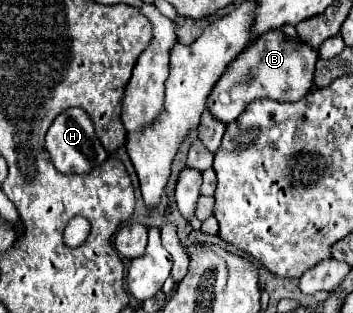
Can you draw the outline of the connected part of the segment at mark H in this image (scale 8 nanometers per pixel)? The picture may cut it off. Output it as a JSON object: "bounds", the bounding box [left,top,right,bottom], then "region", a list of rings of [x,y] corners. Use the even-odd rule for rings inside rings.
{"bounds":[46,107,108,173],"region":[[[80,107],[76,109],[66,109],[64,113],[60,113],[54,123],[50,125],[48,133],[46,133],[46,151],[54,163],[54,167],[60,173],[90,173],[94,167],[102,165],[108,157],[106,149],[102,147],[100,139],[94,133],[94,125],[88,117],[88,113]]]}

